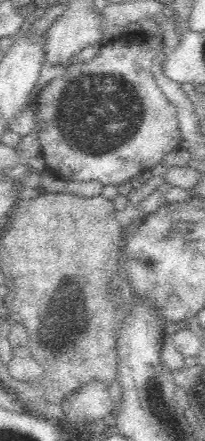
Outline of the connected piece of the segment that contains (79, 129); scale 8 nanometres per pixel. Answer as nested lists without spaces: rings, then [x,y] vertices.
[[[127,32],[119,39],[112,40],[109,43],[102,44],[100,52],[94,56],[91,60],[85,62],[70,62],[66,67],[66,73],[63,76],[58,76],[52,79],[39,94],[38,103],[40,103],[39,109],[36,110],[38,114],[35,116],[35,122],[37,124],[37,135],[39,143],[42,144],[41,155],[45,163],[46,169],[48,170],[48,176],[58,176],[60,179],[66,182],[88,182],[98,181],[103,186],[112,185],[114,187],[119,186],[123,182],[130,182],[130,180],[137,176],[139,173],[151,170],[154,166],[161,164],[162,158],[166,156],[172,150],[176,151],[180,149],[179,142],[179,126],[176,120],[177,110],[176,107],[172,106],[170,102],[164,97],[164,94],[156,86],[154,78],[152,78],[152,64],[154,58],[162,52],[164,45],[162,39],[150,37],[149,40],[146,38],[139,38],[134,36],[132,32]]]

